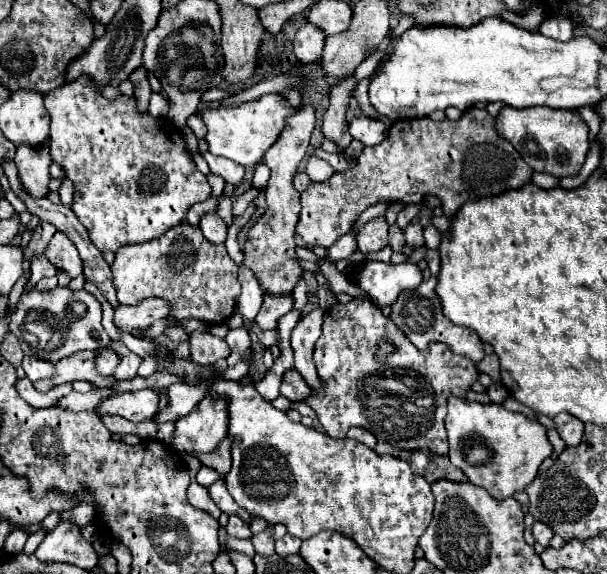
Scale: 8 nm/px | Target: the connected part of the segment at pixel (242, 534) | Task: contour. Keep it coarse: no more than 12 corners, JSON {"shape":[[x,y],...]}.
{"shape":[[228,517],[226,533],[238,539],[252,537],[248,523]]}

